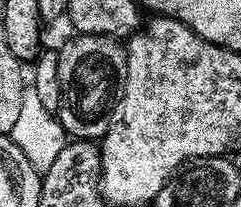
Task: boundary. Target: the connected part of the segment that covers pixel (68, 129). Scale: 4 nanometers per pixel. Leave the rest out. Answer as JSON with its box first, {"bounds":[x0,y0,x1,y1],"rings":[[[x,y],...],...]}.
{"bounds":[57,33,127,139],"rings":[[[80,33],[72,38],[58,50],[61,103],[57,116],[68,138],[102,139],[125,91],[127,50],[113,37]]]}

